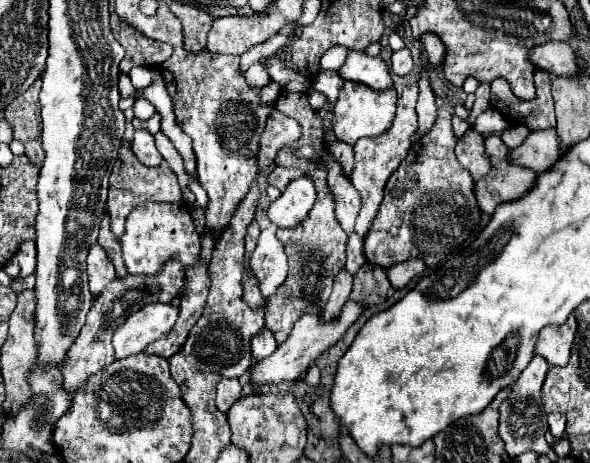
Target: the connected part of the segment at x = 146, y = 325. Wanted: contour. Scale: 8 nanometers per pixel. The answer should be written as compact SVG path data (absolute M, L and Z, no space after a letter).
M152 303L134 311L112 337L114 359L126 359L146 349L150 341L170 333L178 319L178 307L170 303Z

